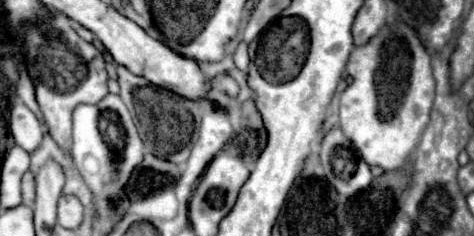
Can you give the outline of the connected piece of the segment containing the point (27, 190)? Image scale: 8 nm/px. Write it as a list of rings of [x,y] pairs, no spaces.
[[[30,171],[22,177],[22,195],[26,201],[34,199],[34,175]]]

